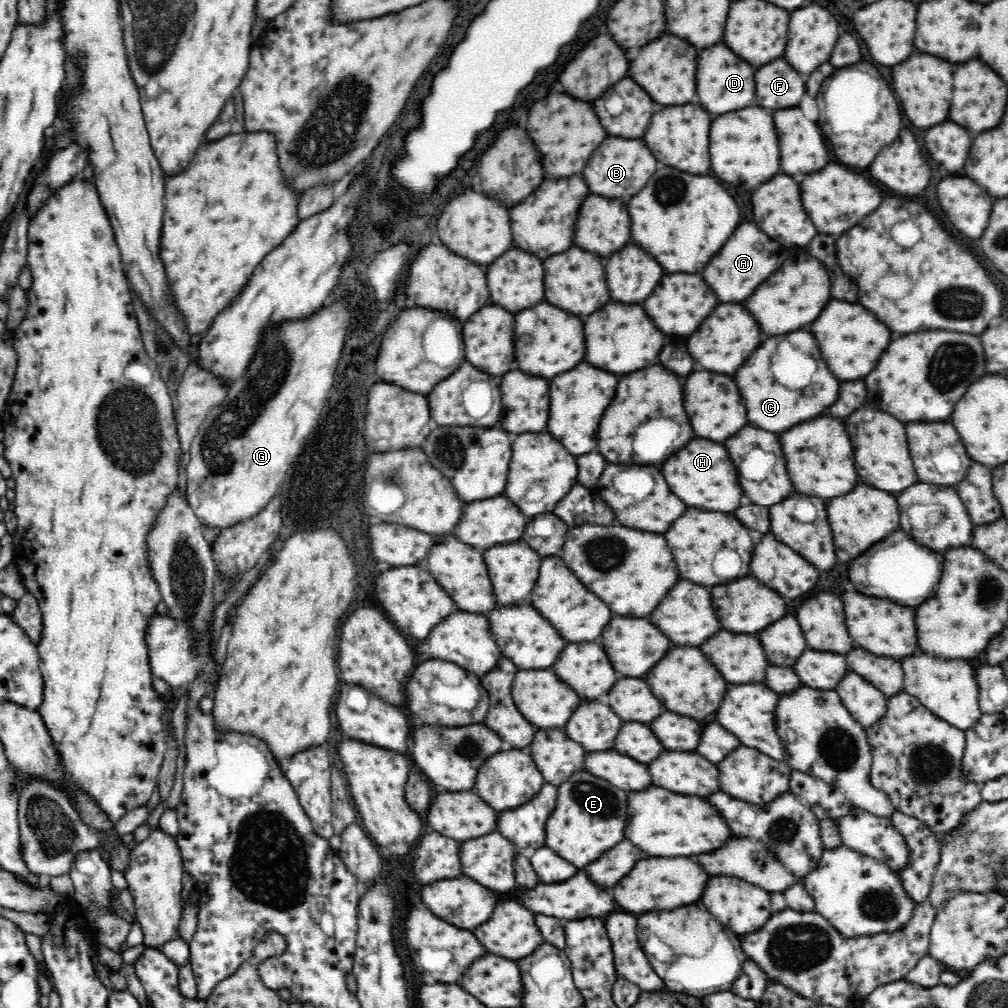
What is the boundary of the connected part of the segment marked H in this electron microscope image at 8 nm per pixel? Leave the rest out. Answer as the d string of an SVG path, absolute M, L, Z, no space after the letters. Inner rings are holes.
M706 438L692 440L690 444L686 444L686 448L682 448L678 454L664 462L664 476L670 488L674 488L674 494L678 494L678 498L682 498L688 506L712 512L732 512L740 508L744 490L738 482L738 470L730 460L726 446L718 442Z

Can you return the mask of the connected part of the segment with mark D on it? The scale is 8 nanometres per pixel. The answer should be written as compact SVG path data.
M714 44L712 48L702 50L698 58L698 94L702 106L714 114L746 108L756 96L756 70L728 46Z

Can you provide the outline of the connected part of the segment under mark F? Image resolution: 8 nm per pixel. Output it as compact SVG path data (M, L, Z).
M782 58L758 70L758 104L764 108L790 108L802 102L806 80Z

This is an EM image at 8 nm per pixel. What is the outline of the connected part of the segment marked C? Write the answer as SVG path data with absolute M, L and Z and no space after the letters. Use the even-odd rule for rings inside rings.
M802 328L764 340L762 346L758 348L758 352L754 352L754 356L750 356L750 360L746 360L746 364L738 370L736 380L738 380L738 386L742 388L742 396L748 406L748 422L758 428L766 428L770 432L790 430L792 426L822 414L826 408L836 404L838 394L840 394L840 380L830 372L828 364L822 360L822 354L820 354L820 348L818 348L814 334L808 330L802 330ZM782 340L790 340L794 346L804 346L806 354L810 354L818 362L818 370L812 374L812 386L802 388L802 390L790 390L774 380L770 366L772 366L774 354L778 350L778 344Z

